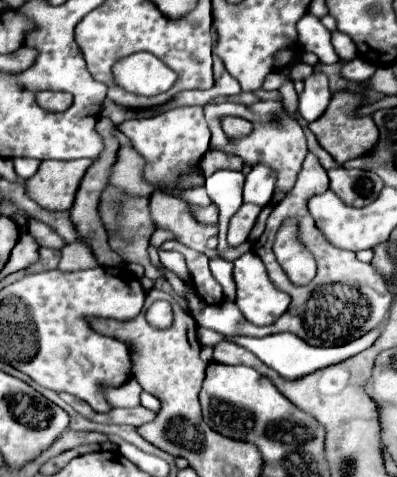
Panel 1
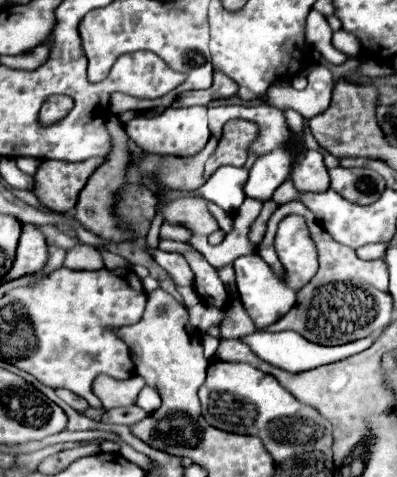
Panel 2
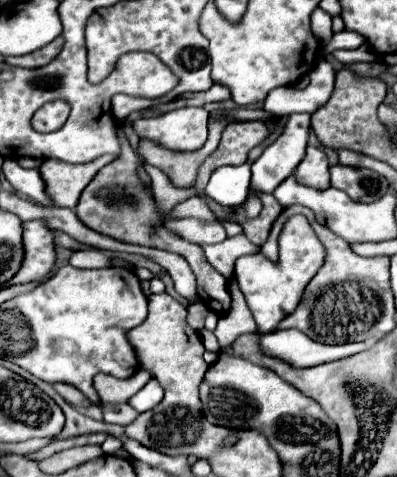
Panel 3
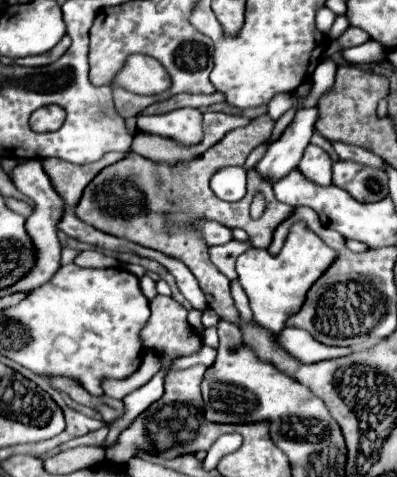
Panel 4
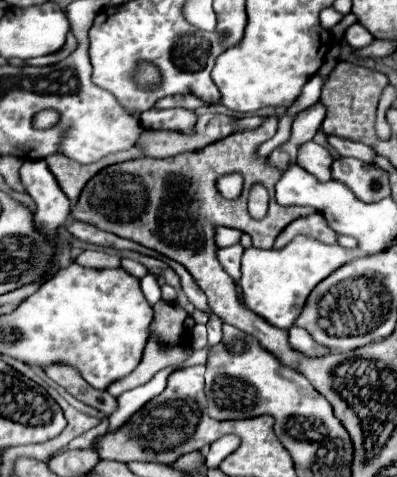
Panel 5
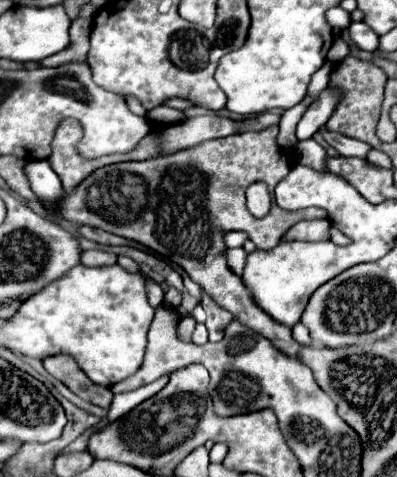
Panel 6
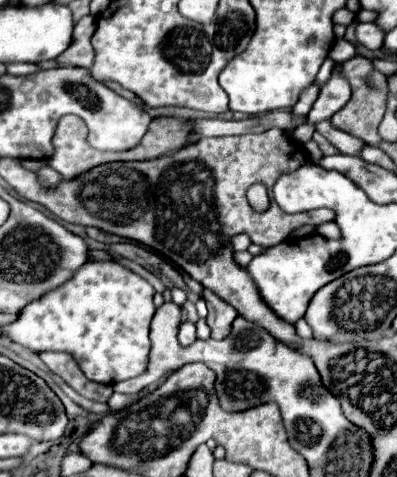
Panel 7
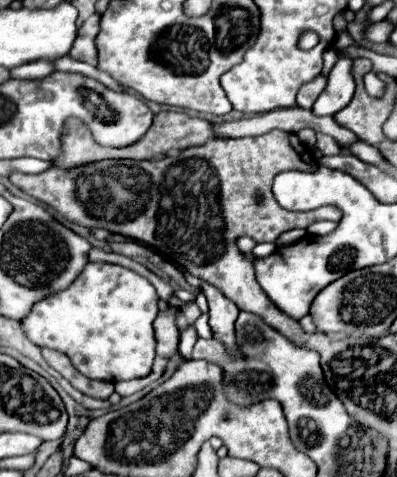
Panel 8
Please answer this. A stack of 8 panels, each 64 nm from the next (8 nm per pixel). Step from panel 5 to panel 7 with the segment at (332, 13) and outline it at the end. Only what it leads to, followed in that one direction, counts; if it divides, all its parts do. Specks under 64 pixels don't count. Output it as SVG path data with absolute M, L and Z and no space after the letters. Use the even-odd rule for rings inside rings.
M340 8L340 10L336 10L336 12L334 12L332 22L334 22L334 24L348 26L348 24L352 24L352 22L355 20L355 17L355 13L350 12L350 10L346 10L346 8Z

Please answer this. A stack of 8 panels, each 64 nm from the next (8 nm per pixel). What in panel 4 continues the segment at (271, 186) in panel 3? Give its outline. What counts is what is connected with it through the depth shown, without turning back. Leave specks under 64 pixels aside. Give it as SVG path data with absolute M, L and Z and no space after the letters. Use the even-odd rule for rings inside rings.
M316 108L296 112L294 120L284 130L284 134L274 144L268 146L264 158L254 168L264 180L274 184L298 168L300 156L304 156L304 148L308 146L310 136L314 132L316 116L318 116Z

